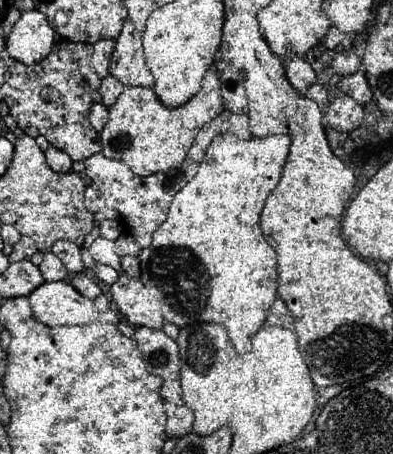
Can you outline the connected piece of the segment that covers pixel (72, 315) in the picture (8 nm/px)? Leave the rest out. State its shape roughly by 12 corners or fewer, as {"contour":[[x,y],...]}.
{"contour":[[65,281],[27,295],[39,321],[89,325],[95,301]]}

